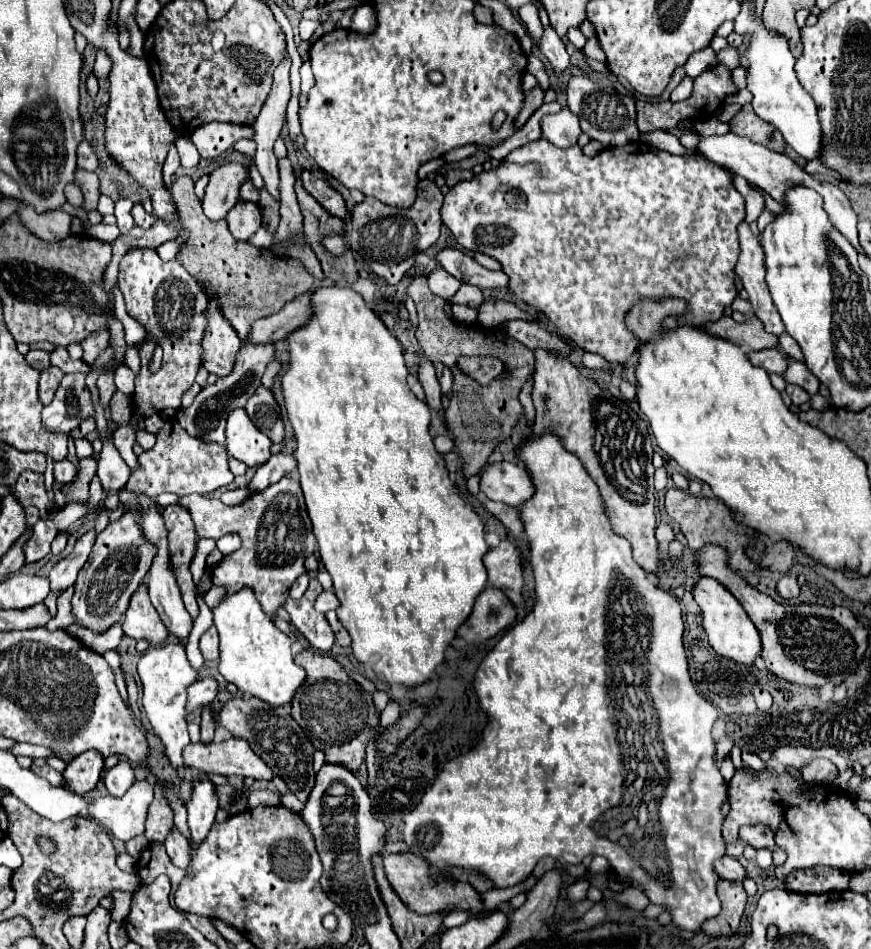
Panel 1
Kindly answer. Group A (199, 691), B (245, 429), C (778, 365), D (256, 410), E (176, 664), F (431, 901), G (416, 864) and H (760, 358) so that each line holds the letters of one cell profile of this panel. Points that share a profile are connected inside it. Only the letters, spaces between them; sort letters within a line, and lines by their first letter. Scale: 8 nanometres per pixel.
A
B
C H
D
E
F G

